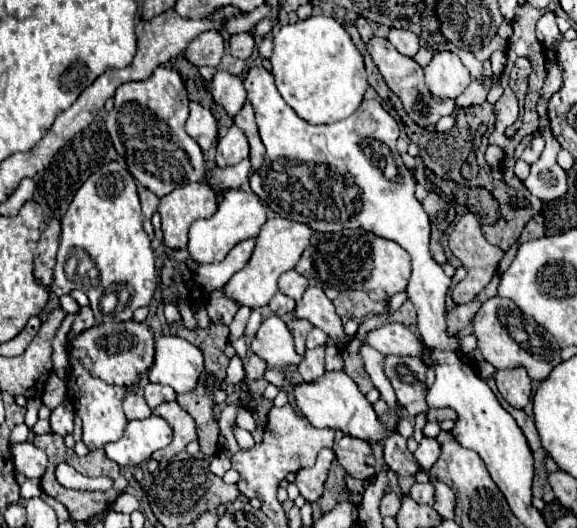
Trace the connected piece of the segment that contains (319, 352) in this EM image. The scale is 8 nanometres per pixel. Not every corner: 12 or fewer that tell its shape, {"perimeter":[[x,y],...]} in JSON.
{"perimeter":[[324,348],[306,350],[298,364],[302,380],[316,380],[326,372]]}

